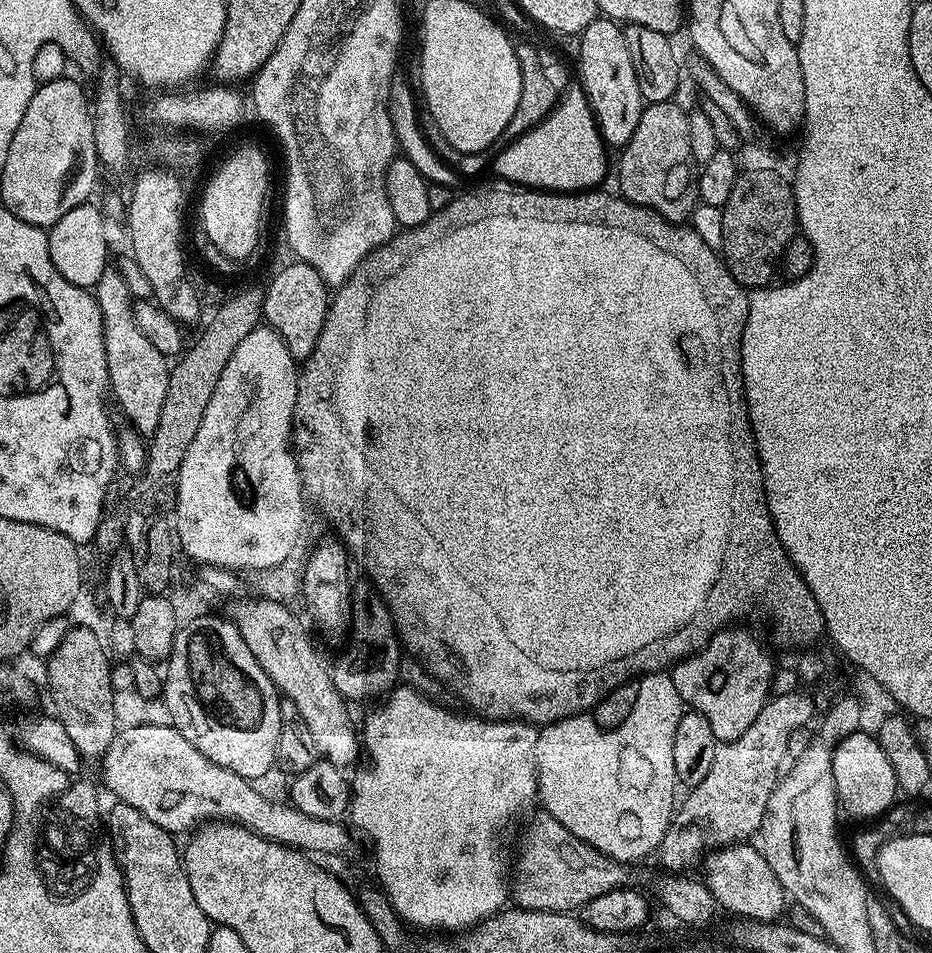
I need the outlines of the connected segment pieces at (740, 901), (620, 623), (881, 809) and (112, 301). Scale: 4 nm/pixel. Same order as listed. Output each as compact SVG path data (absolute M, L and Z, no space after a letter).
M741 842L729 844L727 848L718 848L703 861L702 879L710 894L714 894L717 905L728 912L733 912L733 917L745 920L769 920L776 922L781 919L784 912L786 893L784 887L778 882L774 870L770 870L770 862L766 862L763 851L755 843Z
M499 178L493 181L493 184L480 184L461 196L460 193L453 195L450 206L433 212L425 224L397 231L388 243L375 248L356 267L347 284L337 291L340 293L331 297L320 340L298 376L294 444L298 449L300 480L304 484L305 497L320 507L321 514L332 523L331 531L347 548L349 557L364 567L365 574L369 576L365 577L390 610L403 651L419 661L432 677L444 682L460 679L473 713L494 720L522 720L525 724L543 726L595 708L599 700L610 694L610 690L629 683L633 678L671 669L704 647L708 637L725 627L726 622L739 621L736 619L740 612L751 613L750 606L756 600L770 604L772 588L768 576L776 570L776 558L772 550L742 554L740 544L740 532L748 532L748 520L740 520L740 510L760 512L760 472L754 471L752 440L746 438L744 410L736 410L736 322L746 321L748 292L734 278L734 274L730 274L723 255L706 245L693 227L671 224L658 213L631 204L619 194L611 196L608 192L600 192L604 190L561 194L522 188Z
M859 730L842 738L832 751L834 766L834 786L839 807L844 808L856 820L868 820L871 816L883 817L897 803L898 789L894 776L894 767L886 752L879 745L877 737L866 730Z
M119 267L104 269L94 289L98 310L104 323L104 349L111 395L116 396L124 416L141 437L151 438L158 430L158 417L162 414L162 402L166 402L166 386L170 371L169 357L163 356L134 322L133 296L126 286L126 278Z

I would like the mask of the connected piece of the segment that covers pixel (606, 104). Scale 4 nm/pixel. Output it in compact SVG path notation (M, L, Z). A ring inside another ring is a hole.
M598 18L586 26L581 38L579 83L588 95L592 112L596 116L596 125L600 127L600 136L605 145L613 149L623 148L638 127L638 118L642 118L646 102L638 90L638 74L634 70L634 61L630 59L630 46L626 46L624 28L614 20Z

